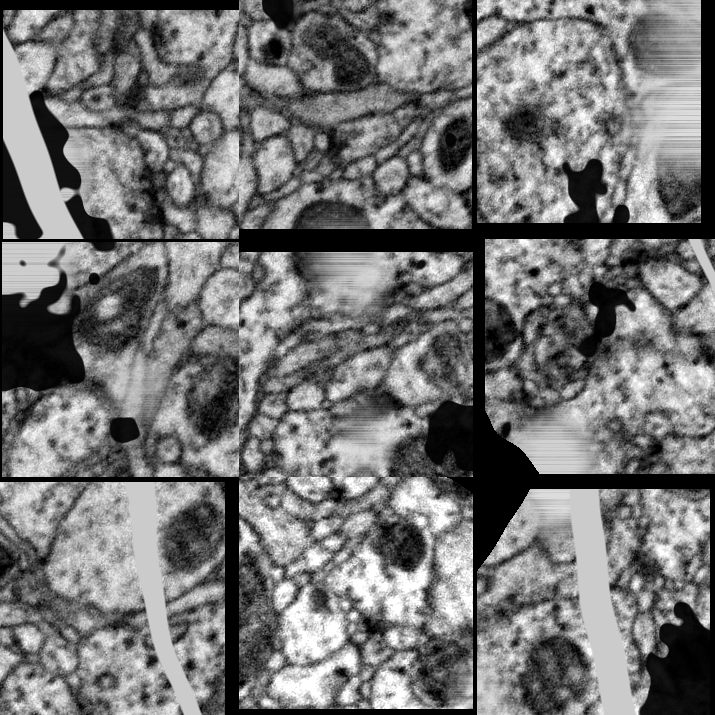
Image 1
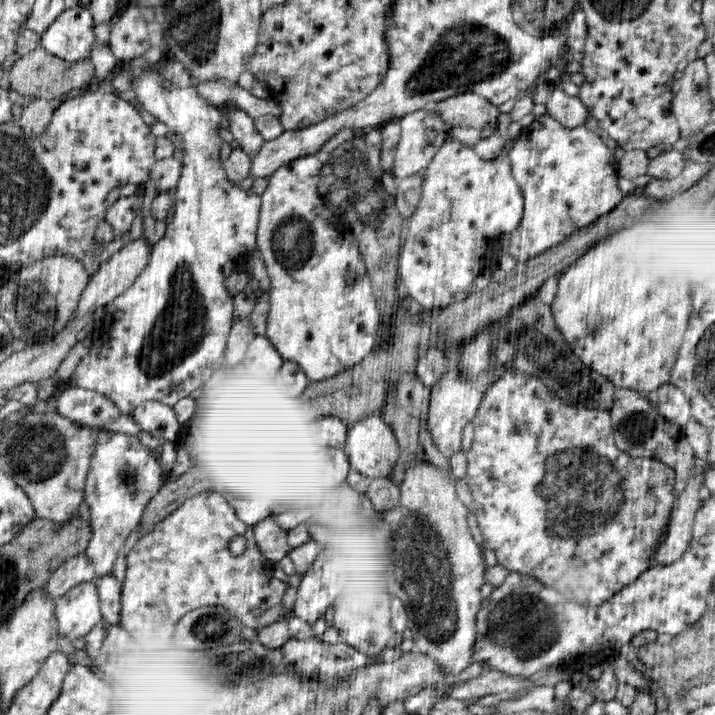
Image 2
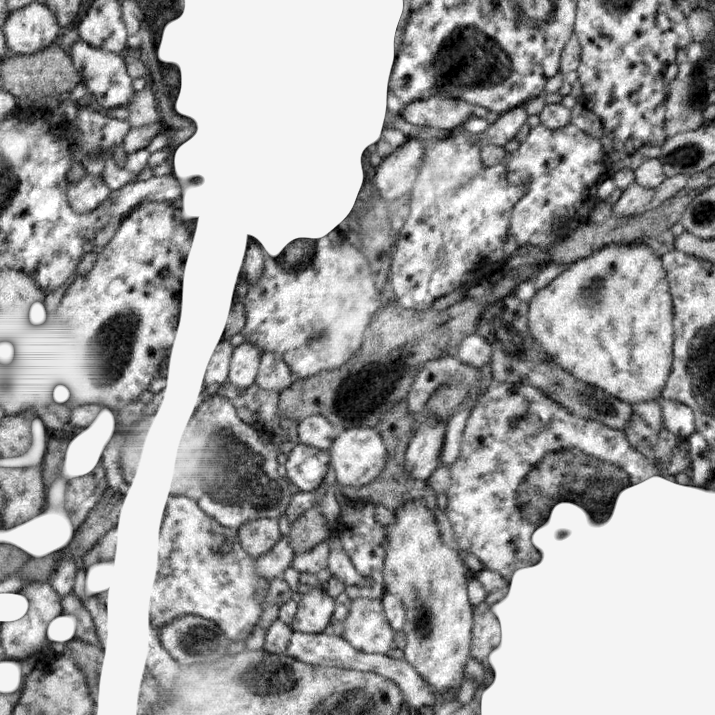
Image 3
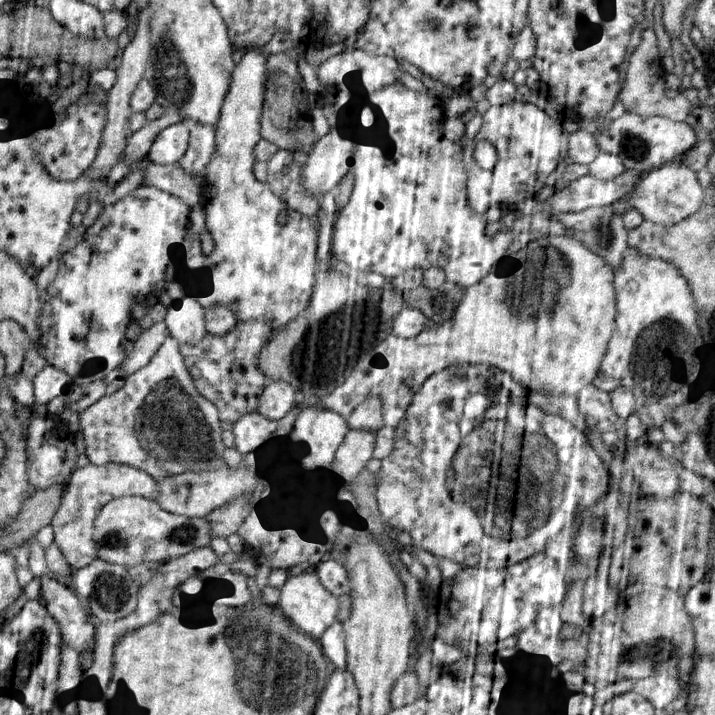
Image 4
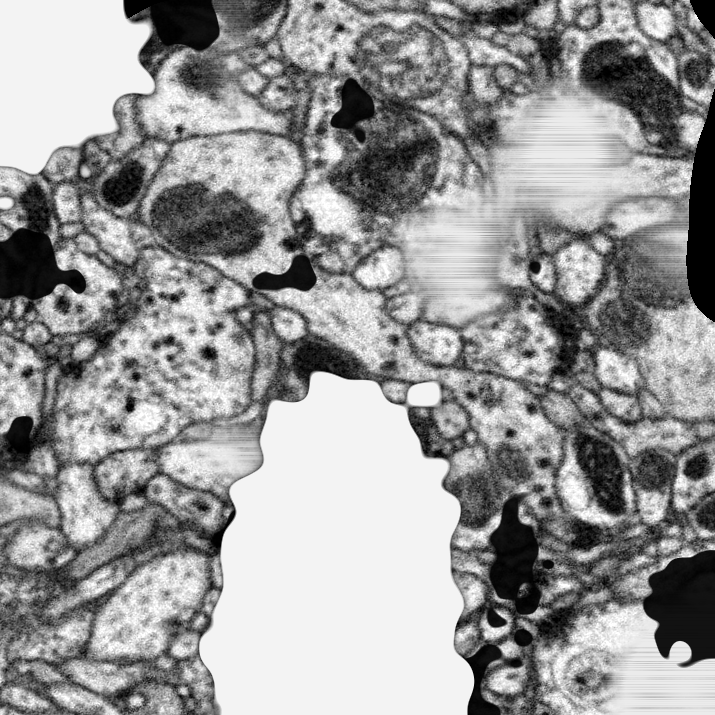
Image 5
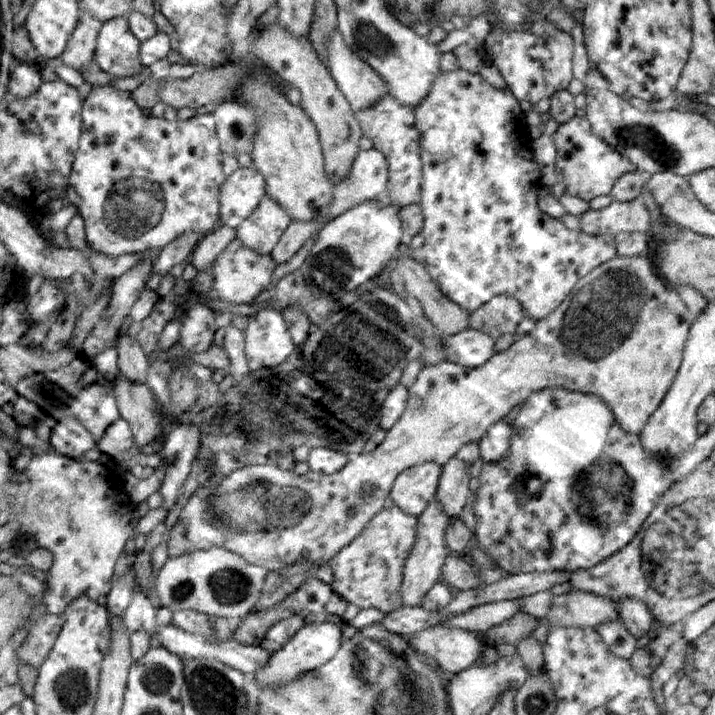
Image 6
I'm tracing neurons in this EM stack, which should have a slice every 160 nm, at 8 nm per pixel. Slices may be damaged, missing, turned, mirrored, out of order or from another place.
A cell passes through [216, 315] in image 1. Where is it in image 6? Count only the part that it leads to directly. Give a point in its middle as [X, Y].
[414, 489]

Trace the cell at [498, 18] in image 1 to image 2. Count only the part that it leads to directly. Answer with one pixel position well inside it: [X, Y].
[679, 530]

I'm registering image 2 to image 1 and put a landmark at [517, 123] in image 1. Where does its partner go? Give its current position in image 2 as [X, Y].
[592, 489]

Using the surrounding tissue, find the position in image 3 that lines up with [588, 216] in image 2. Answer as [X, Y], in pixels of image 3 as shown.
[571, 222]

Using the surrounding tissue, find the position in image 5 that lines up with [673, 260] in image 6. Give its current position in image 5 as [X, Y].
[136, 174]

